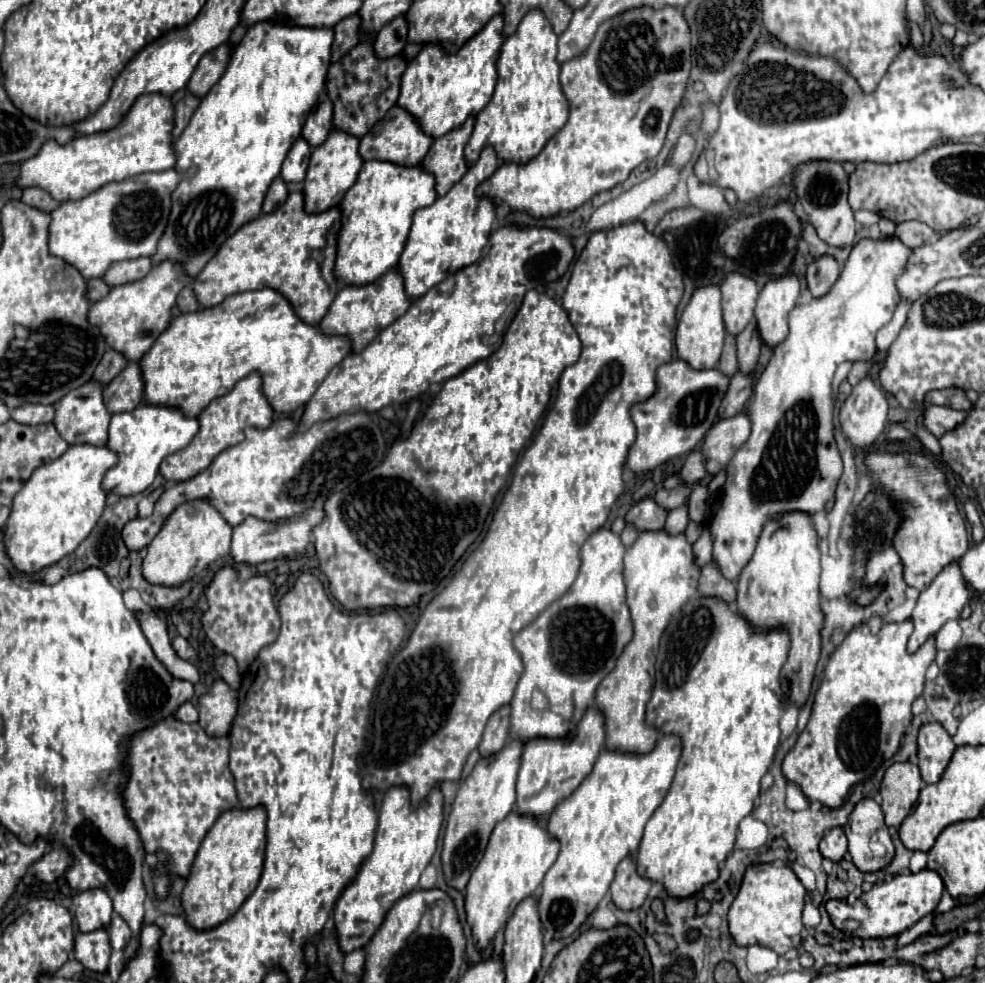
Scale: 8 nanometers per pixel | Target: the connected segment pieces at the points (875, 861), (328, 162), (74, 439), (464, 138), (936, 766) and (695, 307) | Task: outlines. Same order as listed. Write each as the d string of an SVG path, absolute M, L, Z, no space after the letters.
M864 797L856 807L854 811L850 813L848 817L848 823L844 827L844 833L848 837L848 851L852 855L852 861L854 865L864 871L864 873L874 873L874 871L880 871L884 869L892 859L894 859L894 845L892 845L892 839L890 839L890 833L888 833L888 827L884 823L884 815L882 815L882 809L880 805L874 801L874 799L868 799Z
M332 129L328 139L312 151L312 159L308 165L306 181L304 181L304 207L308 213L320 213L330 207L336 207L346 191L356 183L362 157L358 153L360 139L352 139L352 135L344 135L344 131Z
M94 379L68 391L64 399L56 403L56 417L54 417L54 427L58 433L70 443L90 443L90 445L106 445L108 443L108 427L112 413L104 405L104 387L106 383L96 383Z
M470 115L462 127L438 137L422 161L422 167L436 175L438 195L446 195L452 185L456 185L468 171L464 147L474 129L474 119L476 115Z
M926 723L918 733L918 765L924 783L938 783L948 767L956 743L940 723Z
M708 285L708 287L696 289L678 319L676 339L674 339L678 357L684 359L686 363L692 363L696 371L716 367L720 353L722 353L724 337L726 337L726 331L724 331L724 321L722 321L722 307L720 307L720 287Z

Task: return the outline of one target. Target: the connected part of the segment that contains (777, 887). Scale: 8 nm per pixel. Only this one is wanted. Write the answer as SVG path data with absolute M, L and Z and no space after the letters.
M760 863L746 869L742 887L728 911L728 925L736 945L764 945L778 955L800 947L802 943L802 909L806 905L806 887L800 883L790 865Z

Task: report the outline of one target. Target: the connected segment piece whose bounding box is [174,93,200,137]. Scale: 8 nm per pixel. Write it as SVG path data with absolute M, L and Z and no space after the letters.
M186 93L186 97L182 99L182 101L178 101L176 103L176 123L174 123L174 137L176 135L180 135L184 129L186 129L186 125L188 125L188 121L190 121L190 117L194 115L194 111L196 111L196 107L200 105L200 99L196 99L196 95L188 95Z

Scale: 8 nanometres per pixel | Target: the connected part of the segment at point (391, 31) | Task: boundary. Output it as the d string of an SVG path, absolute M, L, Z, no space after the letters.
M400 15L392 19L392 23L386 23L376 33L374 51L378 57L386 59L386 57L402 53L406 43L408 43L408 21L406 21L406 15Z

